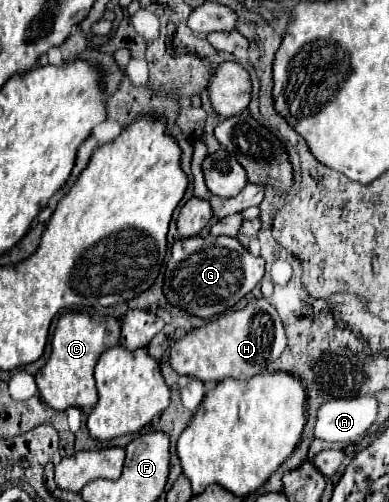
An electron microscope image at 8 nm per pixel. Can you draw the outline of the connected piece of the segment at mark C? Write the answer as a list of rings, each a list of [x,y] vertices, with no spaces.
[[[65,313],[59,317],[53,341],[51,357],[43,369],[37,371],[35,381],[39,387],[41,399],[55,411],[65,411],[69,407],[93,409],[97,403],[97,389],[93,379],[93,369],[101,353],[119,343],[119,321],[113,317],[93,319],[85,313]]]

